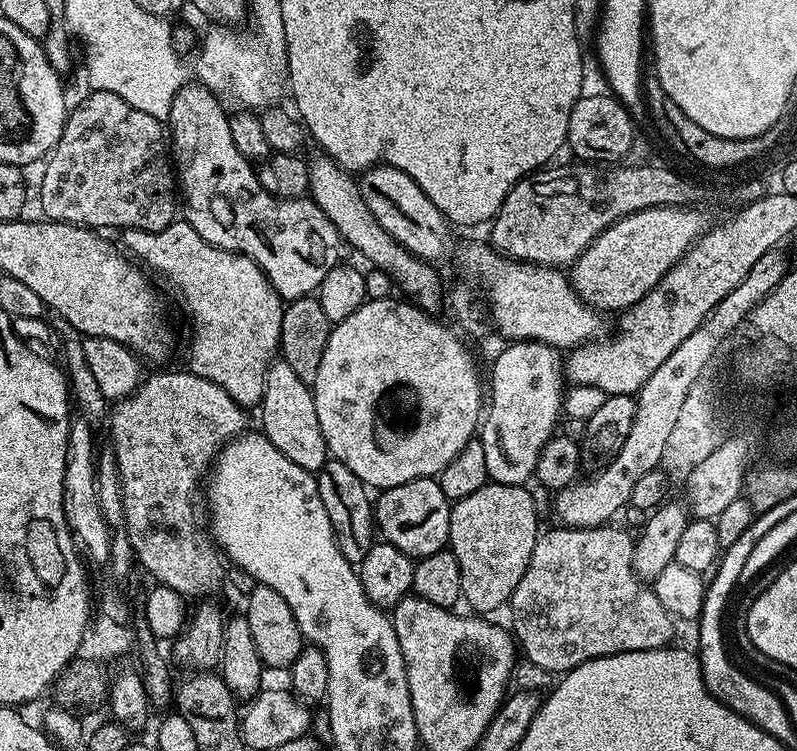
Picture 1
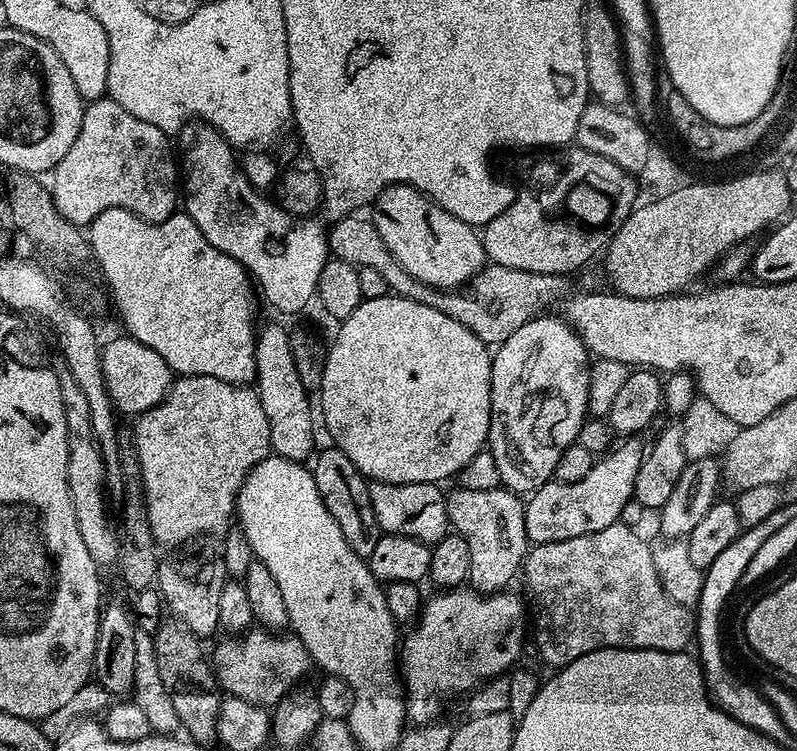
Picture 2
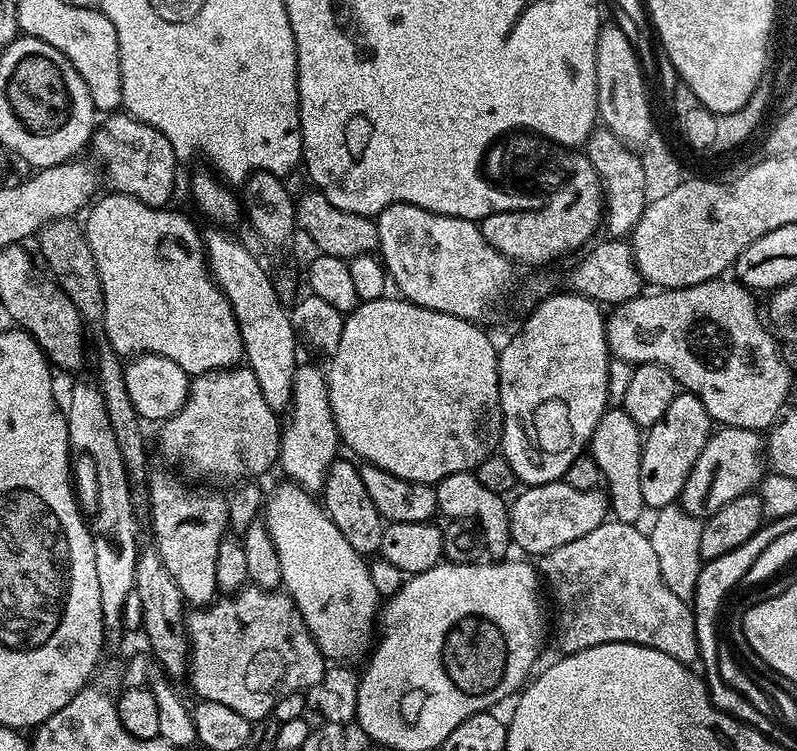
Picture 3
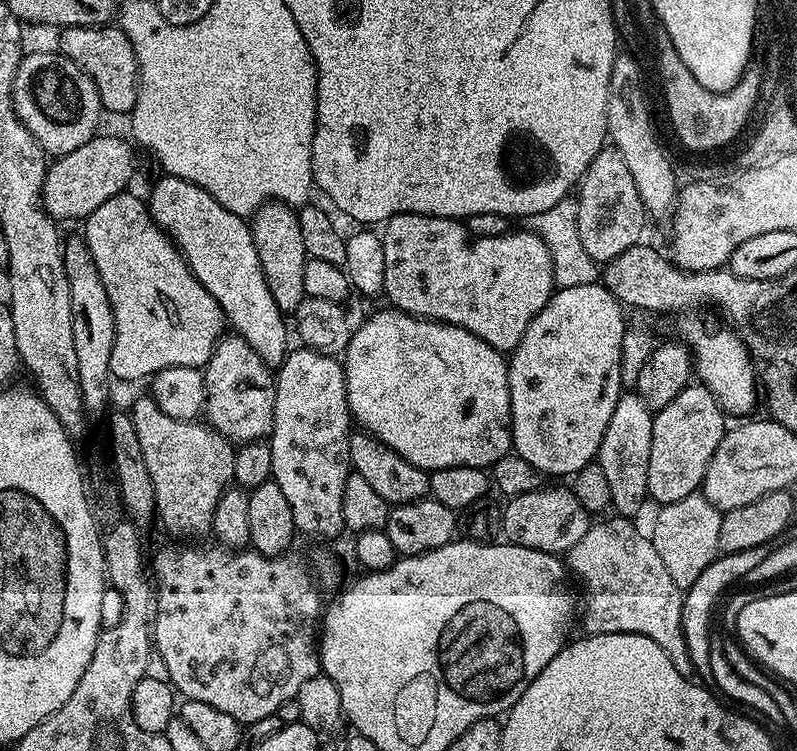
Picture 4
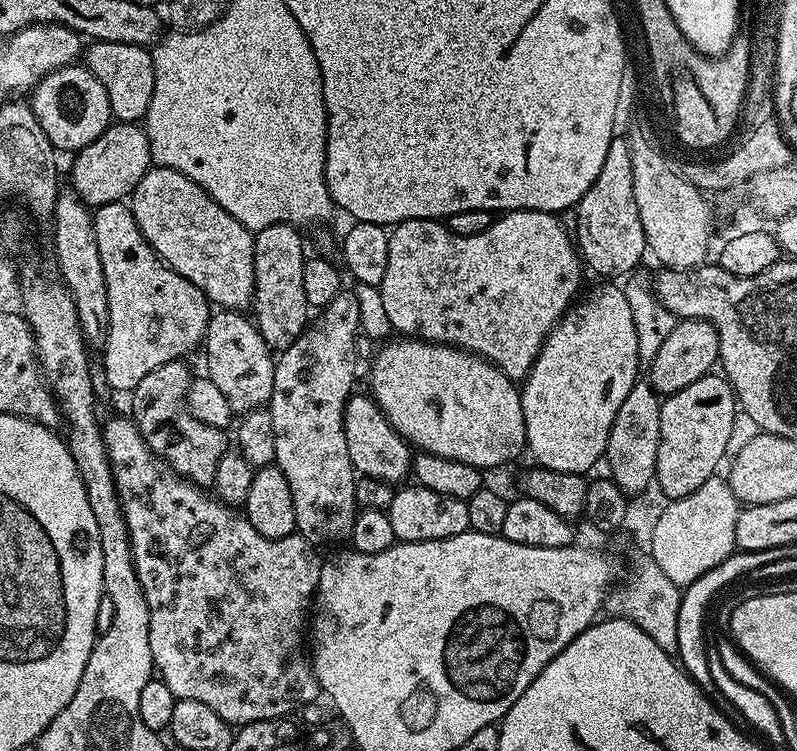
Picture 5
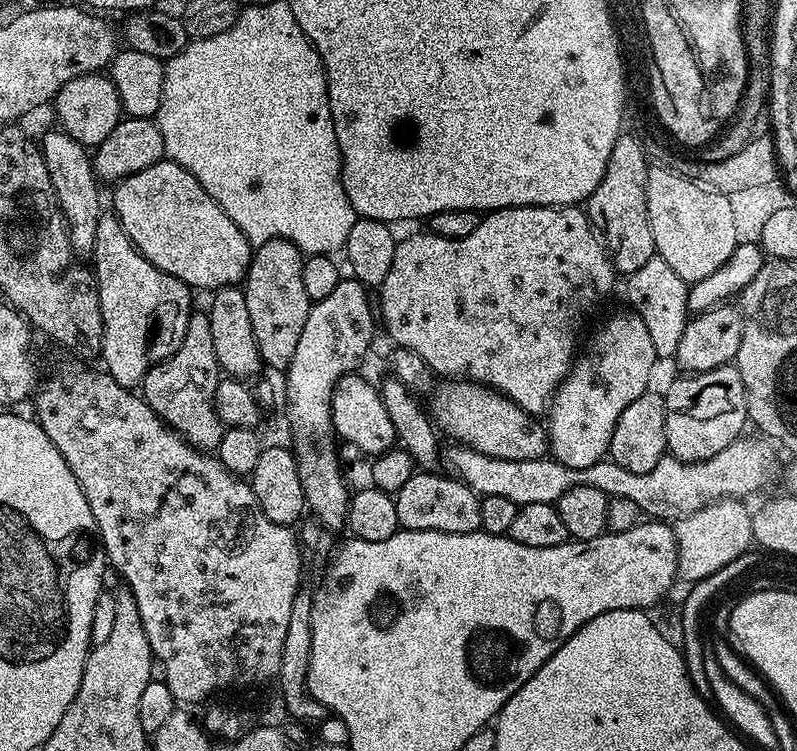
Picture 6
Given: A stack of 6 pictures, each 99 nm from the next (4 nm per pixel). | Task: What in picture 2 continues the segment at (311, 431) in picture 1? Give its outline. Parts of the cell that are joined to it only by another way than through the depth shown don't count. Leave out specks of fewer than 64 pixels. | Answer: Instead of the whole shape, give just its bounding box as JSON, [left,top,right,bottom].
[254,324,316,462]

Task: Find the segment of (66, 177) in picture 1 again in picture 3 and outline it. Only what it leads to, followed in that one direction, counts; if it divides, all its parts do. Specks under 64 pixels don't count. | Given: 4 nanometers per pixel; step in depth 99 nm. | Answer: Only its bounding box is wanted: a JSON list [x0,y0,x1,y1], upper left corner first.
[90,114,178,208]

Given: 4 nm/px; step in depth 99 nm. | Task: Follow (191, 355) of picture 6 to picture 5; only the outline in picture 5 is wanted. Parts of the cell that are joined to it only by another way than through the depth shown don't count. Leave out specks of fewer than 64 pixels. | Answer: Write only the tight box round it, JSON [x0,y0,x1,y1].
[130,359,226,486]

